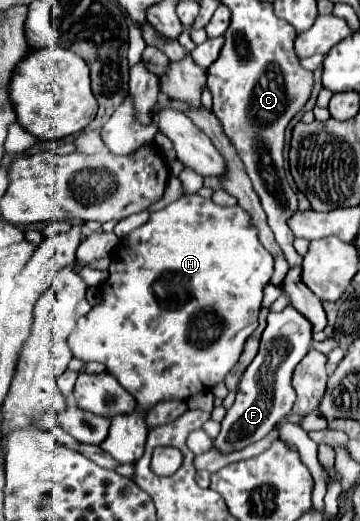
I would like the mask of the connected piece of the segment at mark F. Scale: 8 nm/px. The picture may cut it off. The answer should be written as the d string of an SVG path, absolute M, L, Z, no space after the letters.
M291 304L285 306L281 312L269 312L259 354L245 370L235 404L227 410L221 422L221 432L215 440L215 446L221 452L241 450L247 444L253 444L265 438L279 420L287 418L295 402L291 374L311 346L311 328L313 328L311 322L301 312L297 312Z

